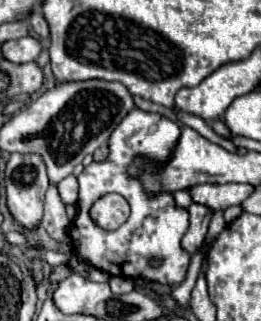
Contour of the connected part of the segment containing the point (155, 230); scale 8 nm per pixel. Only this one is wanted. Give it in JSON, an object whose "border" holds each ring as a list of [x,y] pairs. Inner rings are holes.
{"border":[[[138,108],[130,110],[130,114],[116,126],[116,130],[112,132],[110,140],[108,140],[108,156],[104,158],[104,162],[92,162],[90,166],[86,166],[82,170],[82,174],[78,176],[78,184],[80,184],[80,196],[76,202],[76,218],[74,218],[74,232],[78,232],[78,238],[74,240],[74,248],[78,252],[78,256],[88,262],[90,266],[110,274],[110,276],[126,276],[126,278],[146,278],[150,282],[158,282],[158,284],[182,284],[186,278],[186,270],[190,264],[190,254],[182,248],[182,238],[188,232],[188,210],[176,206],[174,202],[174,194],[172,192],[148,192],[144,190],[142,178],[140,176],[132,176],[128,172],[128,168],[134,164],[136,158],[142,160],[142,164],[152,164],[156,168],[166,166],[172,158],[172,150],[176,148],[176,142],[180,140],[180,126],[160,114],[150,114],[150,112],[142,112]],[[108,192],[118,192],[124,194],[124,198],[130,204],[132,216],[114,232],[104,232],[100,230],[90,218],[88,218],[88,208],[94,202],[94,194],[108,194]],[[156,256],[162,260],[160,268],[150,268],[148,260]]]}

